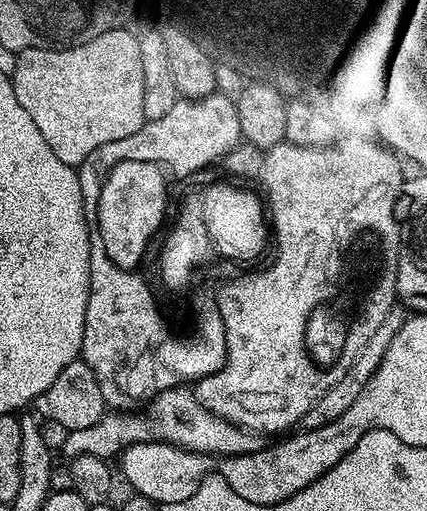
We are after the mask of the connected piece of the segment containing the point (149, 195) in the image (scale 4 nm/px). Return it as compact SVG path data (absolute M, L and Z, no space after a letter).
M123 161L112 167L100 190L100 240L108 259L125 270L134 270L142 259L149 239L158 229L165 213L164 170L153 162Z

